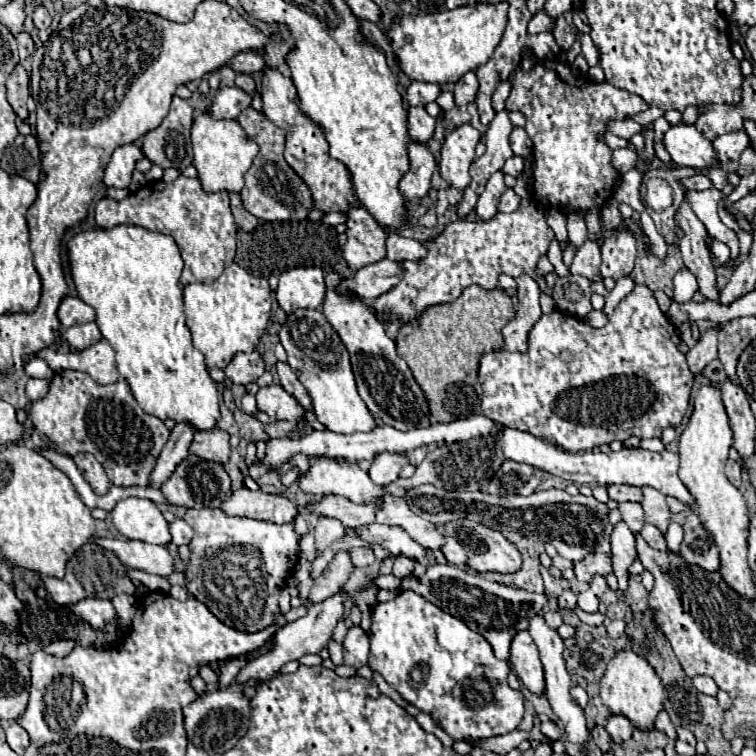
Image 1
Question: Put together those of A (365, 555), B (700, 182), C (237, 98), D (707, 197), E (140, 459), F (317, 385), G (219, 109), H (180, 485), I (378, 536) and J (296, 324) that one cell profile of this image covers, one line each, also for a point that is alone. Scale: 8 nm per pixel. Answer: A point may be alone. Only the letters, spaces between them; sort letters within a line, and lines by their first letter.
A
B
C G
D
E
F J
H
I

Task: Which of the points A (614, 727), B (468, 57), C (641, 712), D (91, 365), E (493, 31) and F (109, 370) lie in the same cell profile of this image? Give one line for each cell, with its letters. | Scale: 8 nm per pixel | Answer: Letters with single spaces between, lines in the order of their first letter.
A
B E
C
D F

